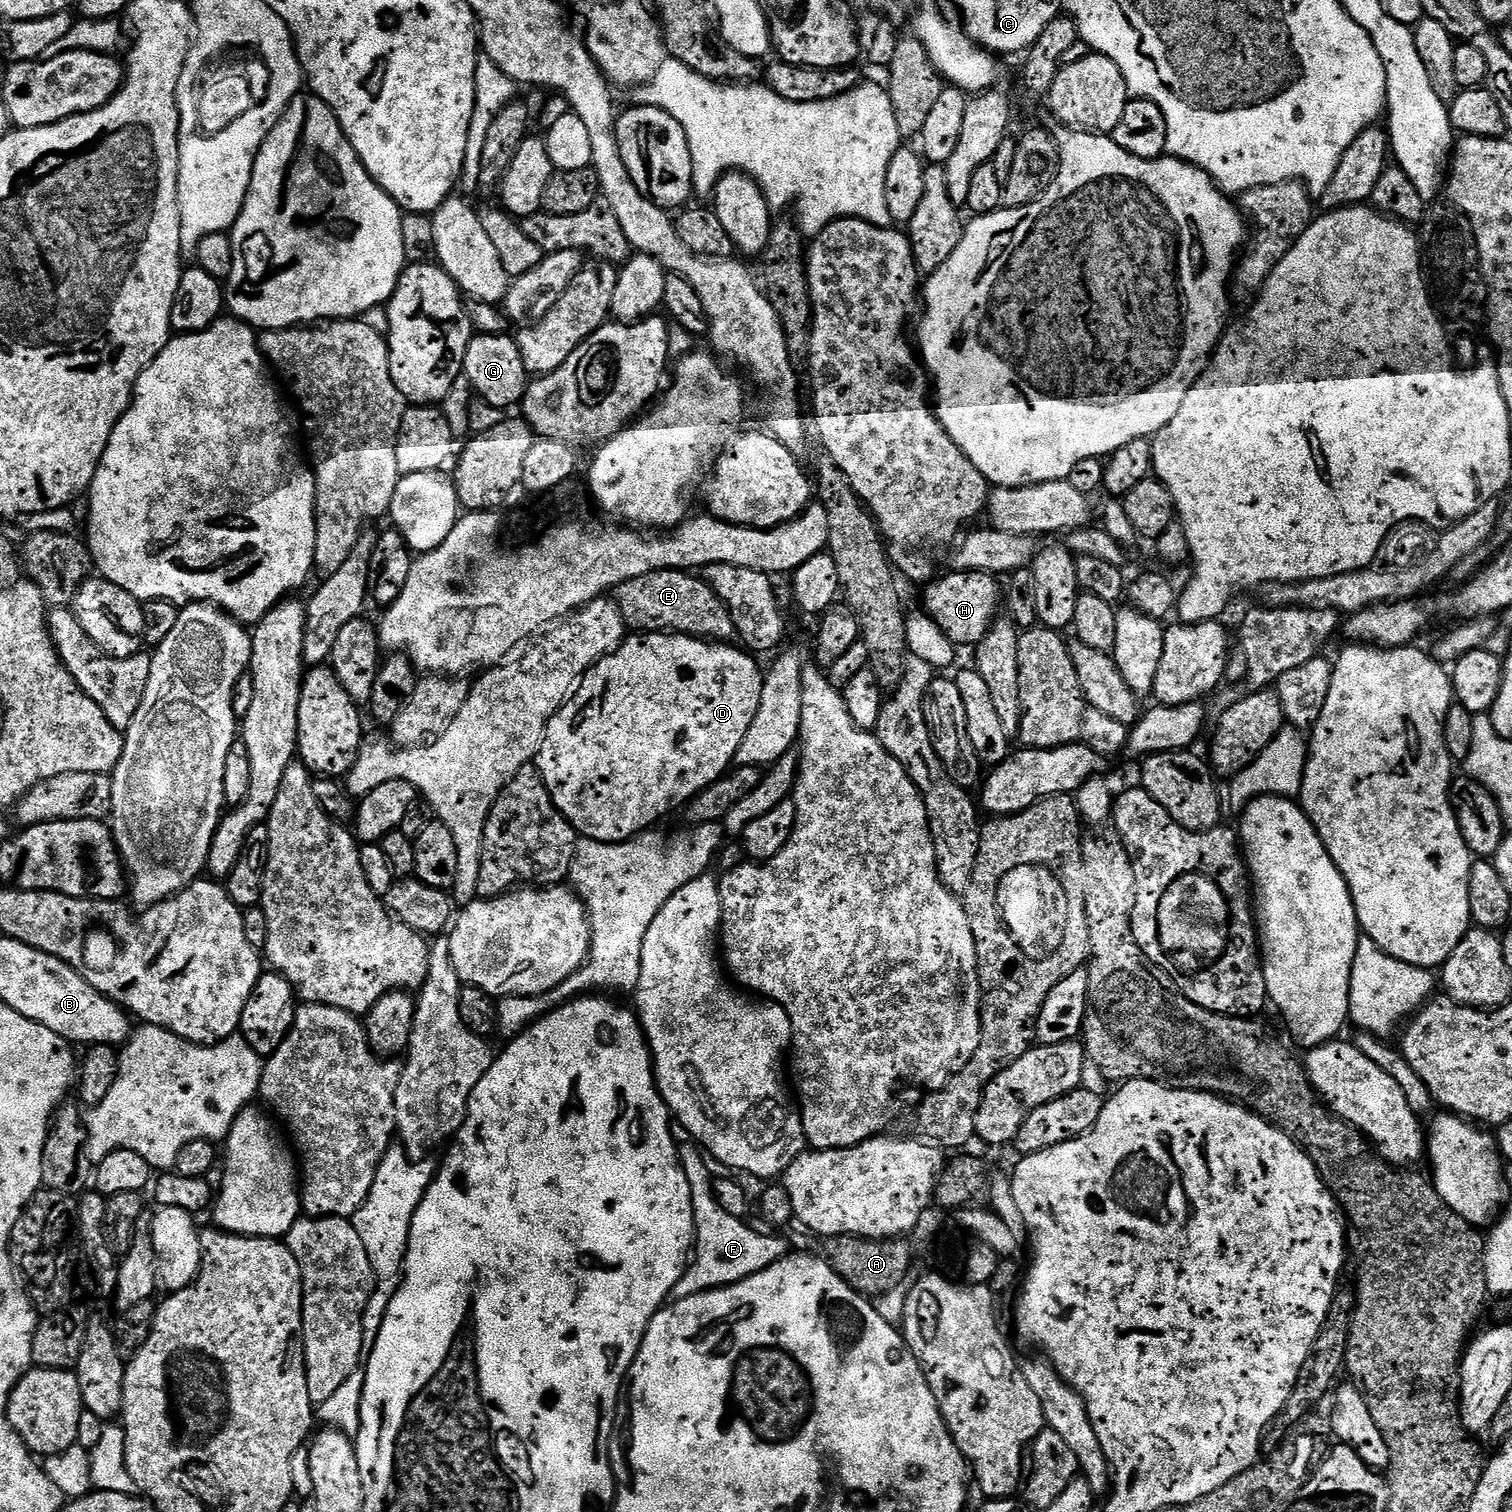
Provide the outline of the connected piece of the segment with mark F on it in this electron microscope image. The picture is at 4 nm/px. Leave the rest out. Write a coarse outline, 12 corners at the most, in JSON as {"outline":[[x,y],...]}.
{"outline":[[695,1143],[679,1145],[694,1251],[673,1301],[742,1282],[789,1255],[783,1235],[726,1214]]}

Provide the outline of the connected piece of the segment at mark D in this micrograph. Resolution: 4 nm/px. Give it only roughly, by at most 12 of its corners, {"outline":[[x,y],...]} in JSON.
{"outline":[[629,635],[534,766],[620,844],[733,767],[765,678],[732,642]]}

